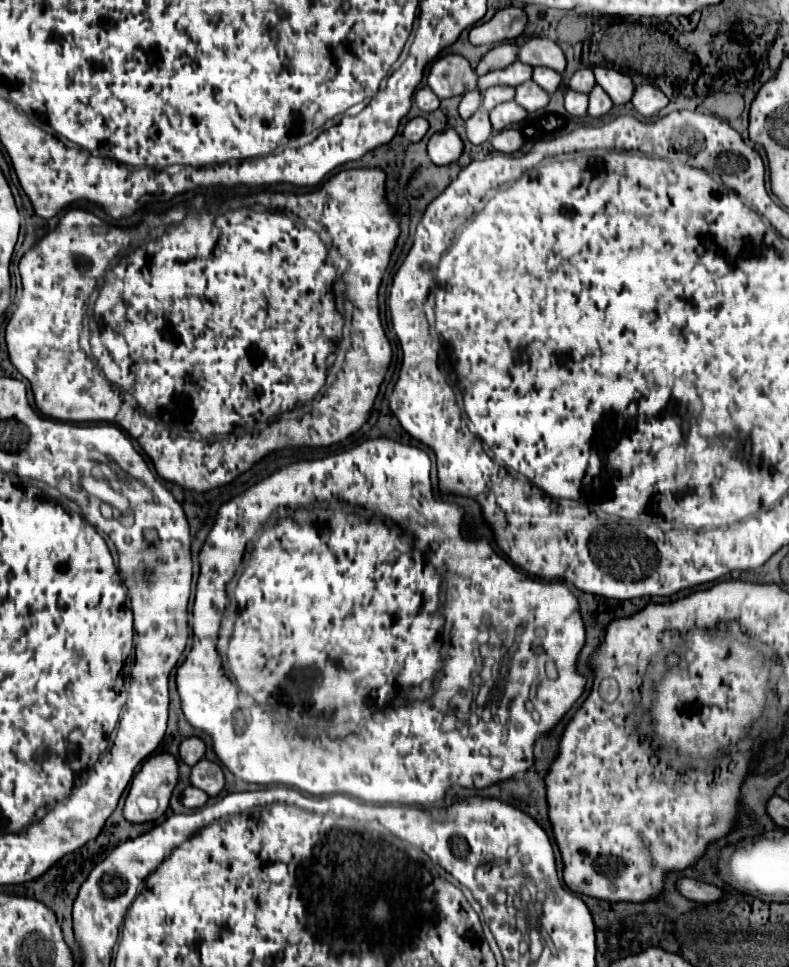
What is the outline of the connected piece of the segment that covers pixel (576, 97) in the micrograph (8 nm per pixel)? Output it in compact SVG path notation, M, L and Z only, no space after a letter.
M568 90L566 96L564 96L564 102L566 102L566 110L572 114L572 116L586 116L586 110L588 110L588 96L586 94L580 94L580 92L574 92L574 90Z

